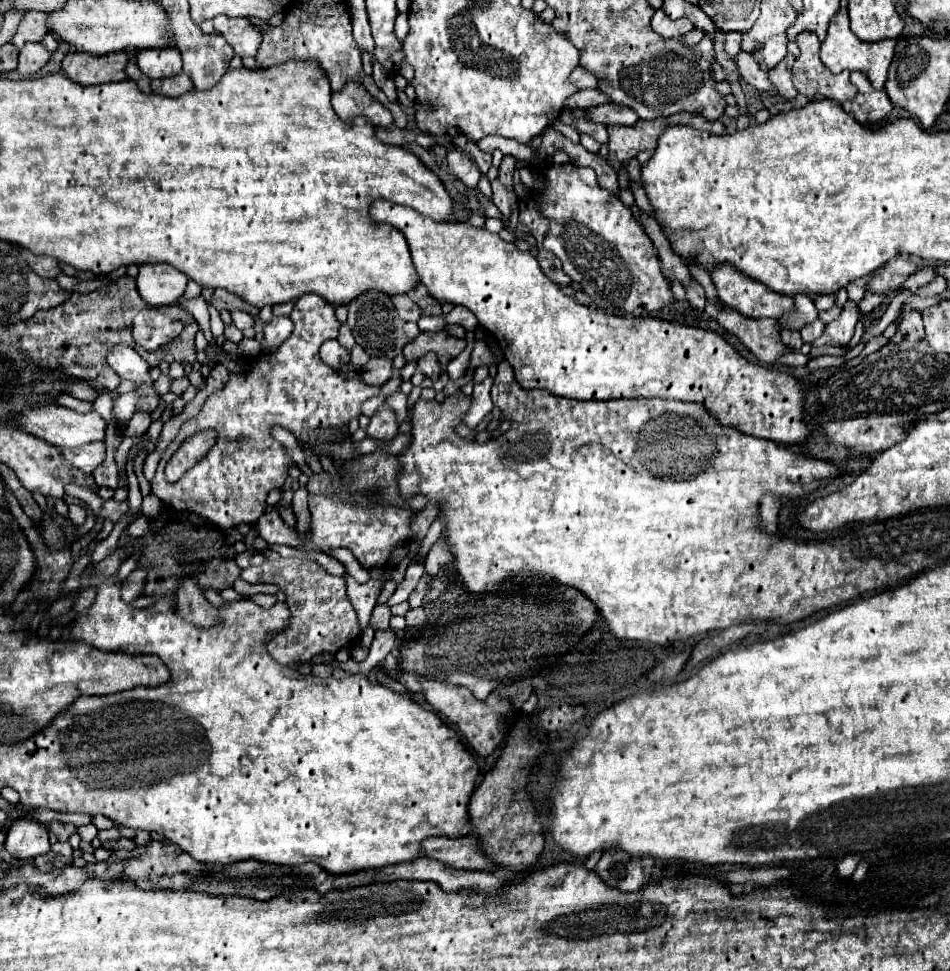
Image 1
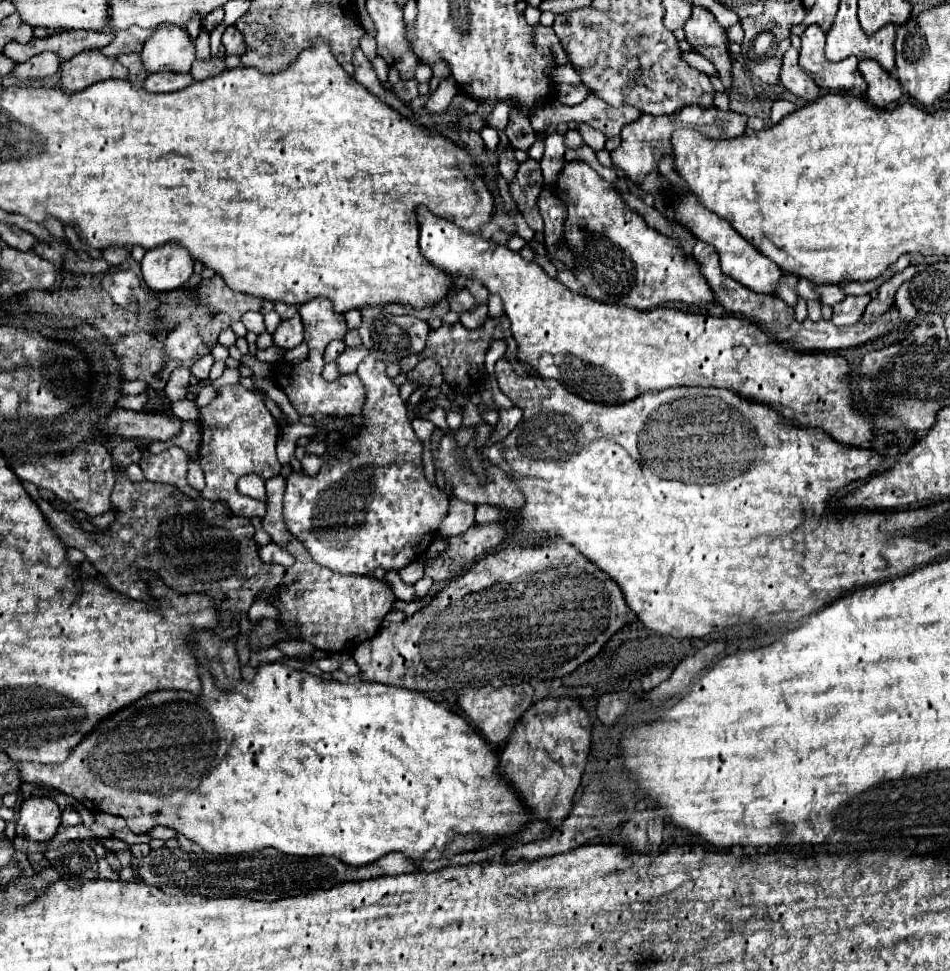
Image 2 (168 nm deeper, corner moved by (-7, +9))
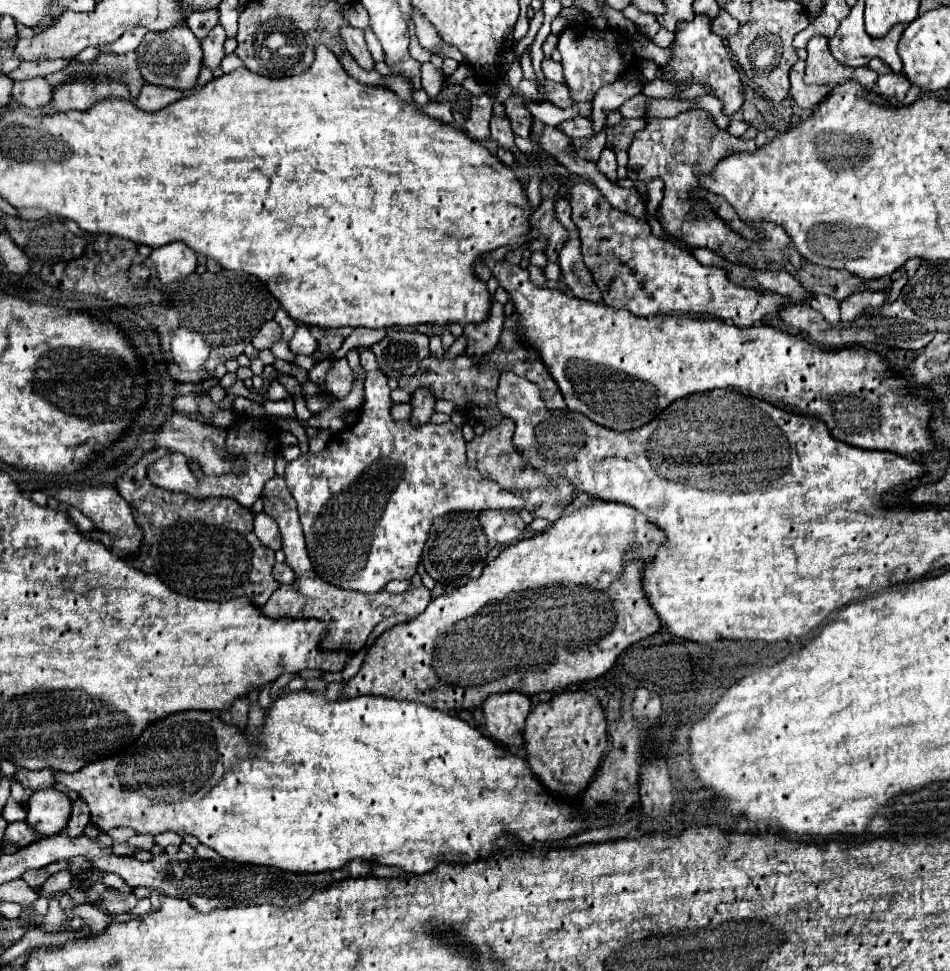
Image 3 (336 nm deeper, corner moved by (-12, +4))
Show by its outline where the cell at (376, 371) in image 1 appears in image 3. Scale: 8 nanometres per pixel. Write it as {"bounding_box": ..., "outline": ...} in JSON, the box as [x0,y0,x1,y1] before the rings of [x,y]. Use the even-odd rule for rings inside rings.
{"bounding_box":[284,370,524,594],"outline":[[[380,370],[368,372],[364,390],[366,396],[360,420],[352,428],[336,432],[322,452],[306,452],[300,454],[296,460],[288,462],[284,480],[288,484],[288,490],[294,494],[294,500],[298,502],[306,548],[316,574],[332,586],[336,584],[344,590],[374,594],[380,592],[390,580],[410,580],[416,574],[416,566],[420,562],[428,530],[436,516],[444,516],[456,510],[522,510],[524,500],[514,492],[500,488],[496,482],[482,478],[476,468],[468,466],[462,432],[452,422],[426,424],[418,428],[412,428],[408,420],[394,422],[390,416],[392,398],[388,380]]]}

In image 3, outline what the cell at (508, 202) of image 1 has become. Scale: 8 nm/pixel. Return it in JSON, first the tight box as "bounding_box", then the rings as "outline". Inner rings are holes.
{"bounding_box":[490,114,514,150],"outline":[[[492,114],[492,120],[490,120],[490,136],[502,148],[514,150],[514,134],[512,134],[512,128],[510,128],[510,122],[508,122],[506,116]]]}

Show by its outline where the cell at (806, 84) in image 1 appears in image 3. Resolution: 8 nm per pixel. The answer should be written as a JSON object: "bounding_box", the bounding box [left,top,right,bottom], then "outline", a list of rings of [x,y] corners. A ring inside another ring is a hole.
{"bounding_box":[806,36,876,88],"outline":[[[814,36],[808,46],[808,58],[806,58],[806,84],[828,84],[828,86],[838,86],[840,82],[846,80],[856,80],[866,88],[874,88],[876,84],[876,72],[870,70],[868,66],[862,68],[848,68],[840,64],[828,50],[828,38],[824,36]]]}

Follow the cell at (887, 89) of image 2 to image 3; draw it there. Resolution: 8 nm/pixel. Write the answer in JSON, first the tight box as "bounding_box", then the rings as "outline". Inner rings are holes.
{"bounding_box":[868,58,910,102],"outline":[[[872,58],[868,62],[868,66],[878,72],[878,82],[876,82],[878,92],[882,96],[886,96],[888,100],[902,102],[904,96],[906,96],[906,92],[908,92],[908,88],[910,88],[910,80],[902,72],[900,74],[892,72],[892,68],[886,66],[880,58]]]}

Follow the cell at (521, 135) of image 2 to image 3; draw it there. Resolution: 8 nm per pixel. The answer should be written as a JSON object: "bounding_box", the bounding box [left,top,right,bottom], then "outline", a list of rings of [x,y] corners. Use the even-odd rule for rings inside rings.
{"bounding_box":[504,96,532,138],"outline":[[[510,96],[504,102],[504,108],[506,108],[506,116],[508,116],[510,124],[512,124],[512,130],[516,134],[520,134],[522,138],[528,138],[530,126],[532,126],[532,114],[524,106],[524,102],[518,96]]]}

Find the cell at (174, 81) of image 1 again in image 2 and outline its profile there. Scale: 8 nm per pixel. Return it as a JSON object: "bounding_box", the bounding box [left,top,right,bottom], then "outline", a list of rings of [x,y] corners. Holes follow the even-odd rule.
{"bounding_box":[145,73,193,93],"outline":[[[151,73],[145,81],[145,89],[151,93],[169,93],[185,89],[193,83],[193,77],[189,73]]]}

